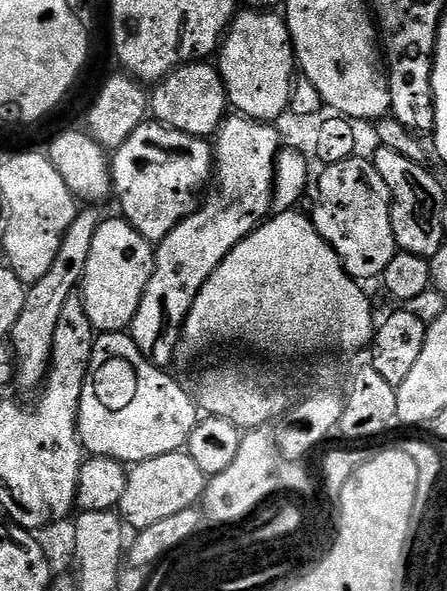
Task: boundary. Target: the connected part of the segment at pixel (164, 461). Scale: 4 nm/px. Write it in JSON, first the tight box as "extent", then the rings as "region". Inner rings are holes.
{"extent":[119,451,207,531],"region":[[[188,451],[155,455],[155,459],[136,462],[126,472],[127,487],[123,487],[123,499],[119,506],[121,520],[133,531],[155,527],[162,519],[171,519],[179,511],[194,508],[204,498],[207,474],[199,471],[195,459]]]}

